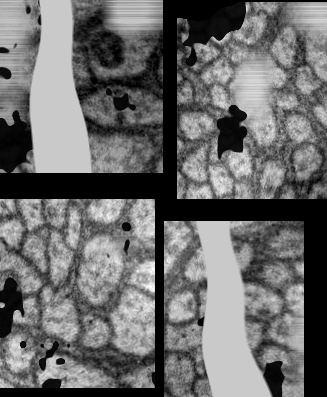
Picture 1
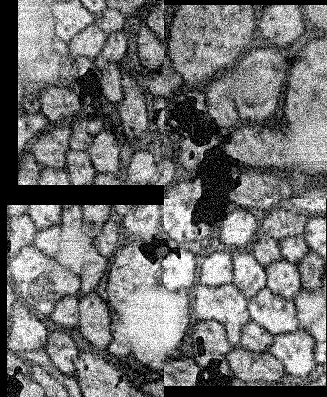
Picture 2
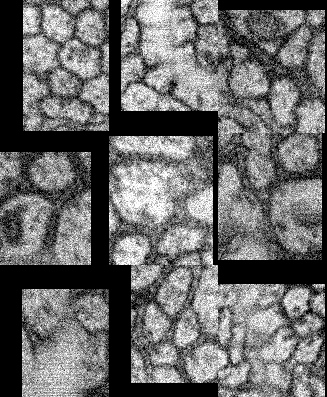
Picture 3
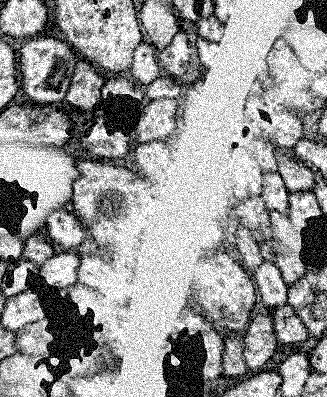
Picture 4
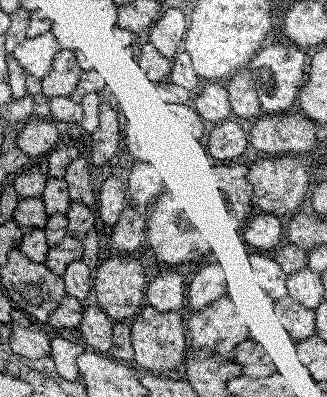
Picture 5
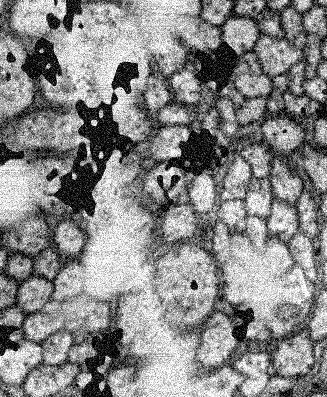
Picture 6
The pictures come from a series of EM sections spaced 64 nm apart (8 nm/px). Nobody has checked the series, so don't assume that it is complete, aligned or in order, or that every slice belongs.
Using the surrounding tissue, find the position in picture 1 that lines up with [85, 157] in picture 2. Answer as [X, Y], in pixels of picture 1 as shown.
[225, 169]

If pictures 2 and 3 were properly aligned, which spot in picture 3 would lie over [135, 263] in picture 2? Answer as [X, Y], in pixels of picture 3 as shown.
[242, 254]

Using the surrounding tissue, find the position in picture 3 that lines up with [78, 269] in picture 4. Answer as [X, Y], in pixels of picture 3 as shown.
[42, 19]

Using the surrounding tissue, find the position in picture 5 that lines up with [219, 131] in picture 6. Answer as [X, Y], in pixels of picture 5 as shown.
[101, 129]

